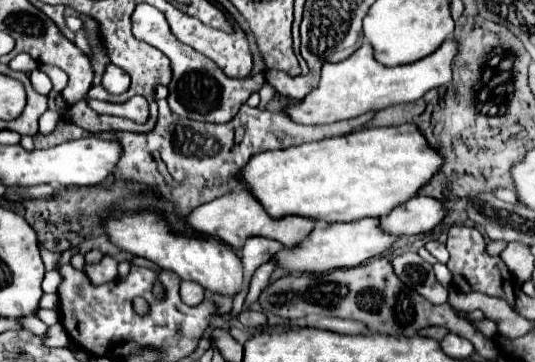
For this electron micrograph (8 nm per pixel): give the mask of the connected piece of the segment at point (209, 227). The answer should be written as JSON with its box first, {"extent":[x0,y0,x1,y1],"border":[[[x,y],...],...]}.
{"extent":[185,190,315,250],"border":[[[233,190],[225,196],[219,196],[207,204],[193,208],[185,218],[185,226],[203,236],[217,238],[229,244],[233,250],[241,250],[245,240],[251,236],[265,236],[265,238],[279,240],[283,246],[295,246],[299,244],[299,240],[303,240],[303,236],[307,236],[307,232],[311,232],[311,226],[315,226],[315,222],[307,218],[293,218],[293,216],[285,216],[283,220],[271,220],[267,212],[263,212],[261,204],[253,196],[249,196],[247,190]]]}

